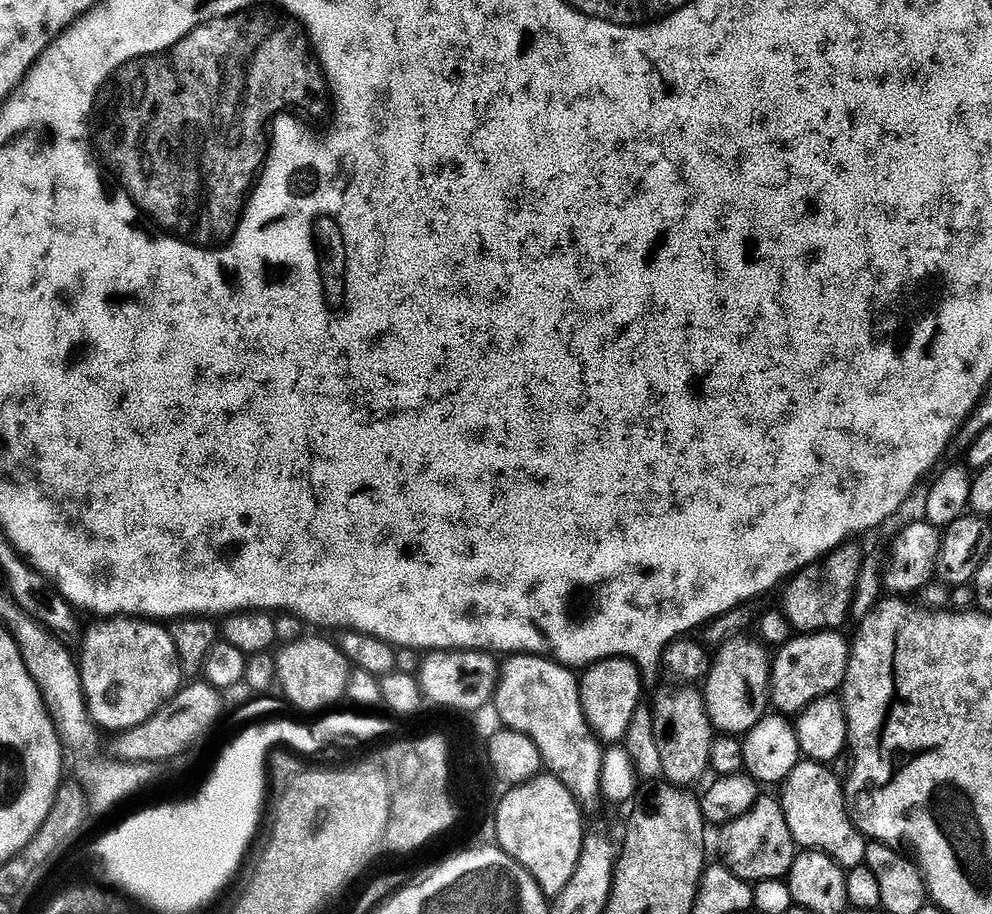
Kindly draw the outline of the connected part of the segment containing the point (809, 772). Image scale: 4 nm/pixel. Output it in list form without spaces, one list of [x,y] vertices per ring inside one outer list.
[[[797,762],[792,772],[782,781],[782,787],[779,789],[781,792],[778,793],[778,808],[792,840],[801,849],[825,852],[841,865],[848,866],[853,863],[852,847],[856,844],[858,832],[846,815],[838,788],[832,785],[832,780],[824,773],[824,768],[825,765],[820,762]]]

